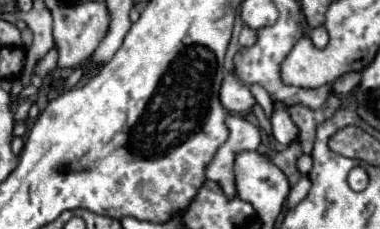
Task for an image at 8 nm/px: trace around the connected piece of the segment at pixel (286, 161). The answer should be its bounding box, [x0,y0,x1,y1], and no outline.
[261,141,303,176]

